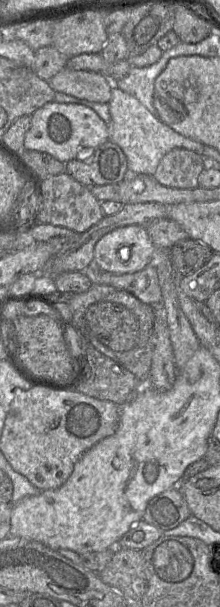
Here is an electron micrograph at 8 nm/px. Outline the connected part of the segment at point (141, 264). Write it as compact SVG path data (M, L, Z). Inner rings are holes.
M125 226L111 231L97 242L94 265L104 272L135 273L154 263L155 251L146 226Z

